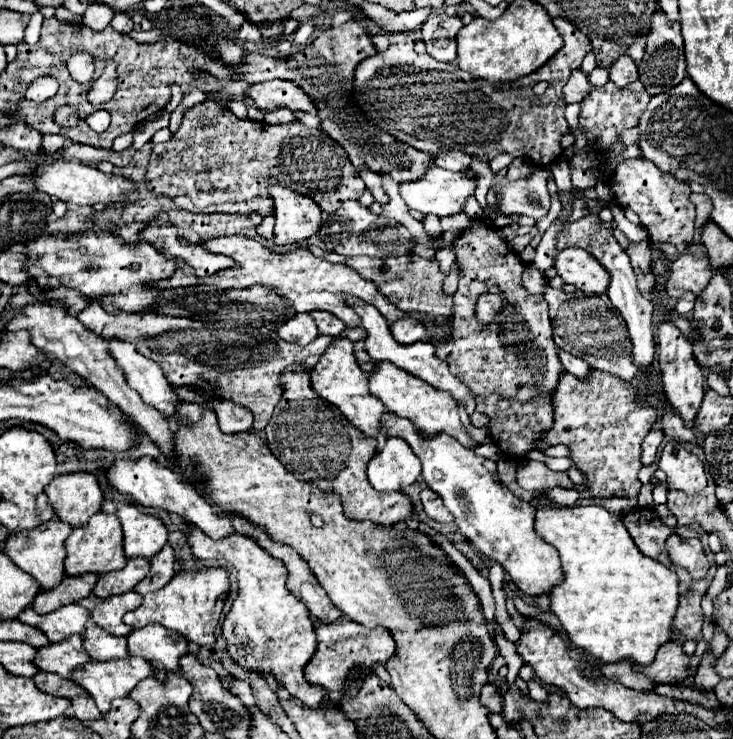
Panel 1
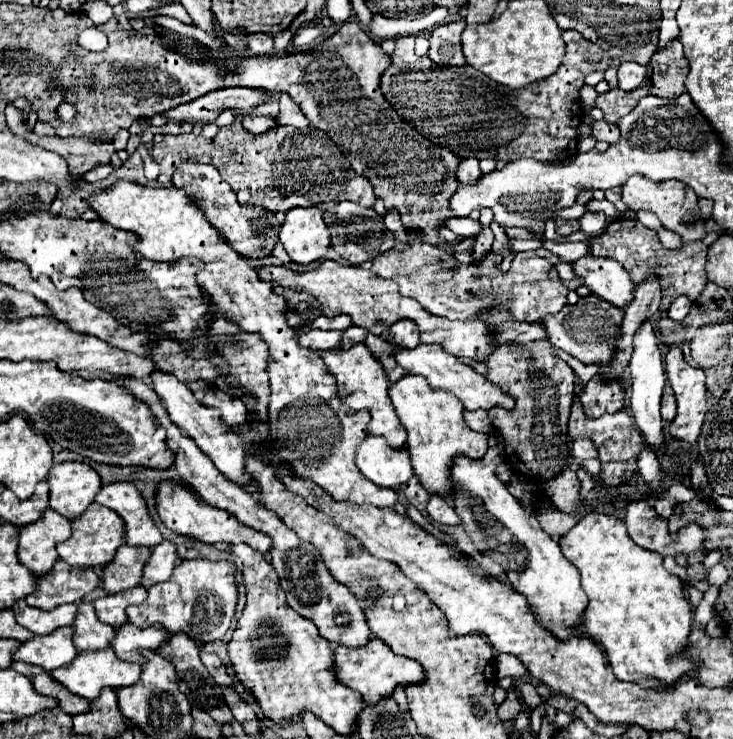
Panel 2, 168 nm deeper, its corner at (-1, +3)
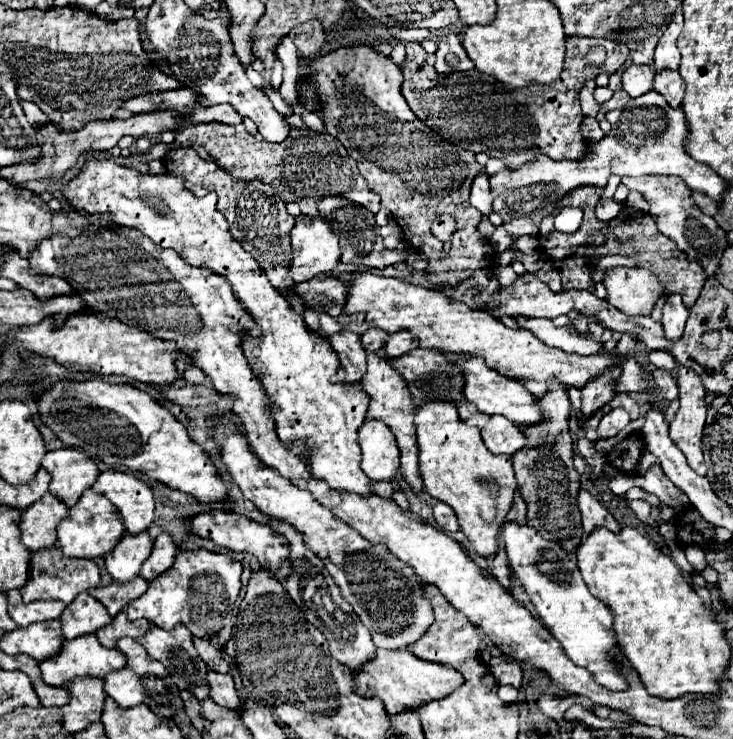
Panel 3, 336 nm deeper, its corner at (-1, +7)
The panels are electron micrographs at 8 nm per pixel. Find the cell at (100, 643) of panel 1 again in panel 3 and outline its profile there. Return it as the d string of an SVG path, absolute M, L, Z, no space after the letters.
M80 593L80 597L76 597L76 601L72 601L72 605L60 615L64 639L96 633L100 627L108 625L108 621L112 621L112 617L108 617L104 605L100 605L90 593Z

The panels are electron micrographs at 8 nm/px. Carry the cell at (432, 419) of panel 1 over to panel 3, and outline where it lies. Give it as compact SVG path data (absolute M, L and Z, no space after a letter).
M430 401L418 407L416 413L416 433L420 449L420 473L424 479L424 489L438 501L450 505L460 521L460 529L470 539L472 547L480 557L496 557L498 553L498 531L506 513L512 509L516 477L512 469L512 455L494 454L486 449L480 429L464 425L456 413L456 403L450 401Z

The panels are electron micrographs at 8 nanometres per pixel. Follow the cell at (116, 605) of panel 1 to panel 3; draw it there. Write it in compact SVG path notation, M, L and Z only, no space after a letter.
M134 577L132 581L112 581L108 587L96 587L88 593L94 595L110 613L110 617L116 617L130 601L138 599L148 589L148 581Z

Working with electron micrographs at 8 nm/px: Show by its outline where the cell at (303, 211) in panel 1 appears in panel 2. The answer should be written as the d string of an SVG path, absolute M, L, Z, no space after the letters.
M318 207L290 209L278 237L290 259L296 263L322 259L330 247L330 233Z

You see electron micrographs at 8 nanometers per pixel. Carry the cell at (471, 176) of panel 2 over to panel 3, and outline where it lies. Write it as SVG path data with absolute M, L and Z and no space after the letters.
M480 173L474 183L472 183L472 193L470 193L470 203L484 215L488 217L494 209L492 209L492 193L490 193L490 183L488 183L488 175Z

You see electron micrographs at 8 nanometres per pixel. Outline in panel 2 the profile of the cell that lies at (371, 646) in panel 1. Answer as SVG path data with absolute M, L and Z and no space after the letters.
M372 639L368 641L368 645L362 645L360 649L348 649L346 645L338 645L334 649L334 673L336 679L358 691L364 697L366 705L374 705L376 701L380 701L382 697L392 695L396 685L408 685L408 683L420 683L424 679L424 671L422 665L416 663L414 659L408 659L404 655L396 655L384 641L380 639Z

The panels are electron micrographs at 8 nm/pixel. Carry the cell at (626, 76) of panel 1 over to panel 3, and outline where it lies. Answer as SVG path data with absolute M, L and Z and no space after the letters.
M630 65L622 75L624 91L630 97L640 97L642 93L652 91L652 81L654 81L654 73L648 65Z

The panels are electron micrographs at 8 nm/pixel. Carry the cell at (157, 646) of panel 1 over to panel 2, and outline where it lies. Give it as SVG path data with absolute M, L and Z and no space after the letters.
M126 623L116 631L116 637L112 639L112 649L120 659L142 665L144 657L140 651L142 649L158 651L160 645L168 641L168 637L170 633L162 625L150 625L146 629L138 629L136 625Z

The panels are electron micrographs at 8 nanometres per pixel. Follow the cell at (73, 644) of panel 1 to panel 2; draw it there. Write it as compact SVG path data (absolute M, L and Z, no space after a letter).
M72 627L56 629L50 635L34 635L30 641L20 645L20 649L14 653L14 661L40 665L46 671L54 671L62 665L68 665L78 655L72 637Z

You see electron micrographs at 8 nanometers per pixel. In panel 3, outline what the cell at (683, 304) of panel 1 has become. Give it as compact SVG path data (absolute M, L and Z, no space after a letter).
M670 295L662 309L662 327L668 341L678 341L684 333L684 325L688 319L688 309L682 303L680 295Z

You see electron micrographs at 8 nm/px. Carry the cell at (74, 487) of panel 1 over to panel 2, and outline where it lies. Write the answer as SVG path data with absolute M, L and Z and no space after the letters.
M66 461L48 473L50 509L66 519L80 517L102 489L100 475L86 463Z

